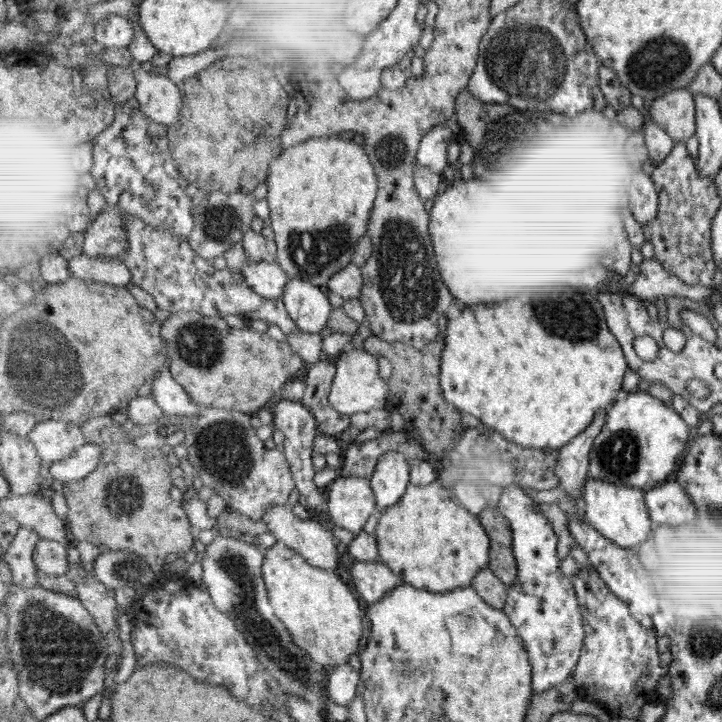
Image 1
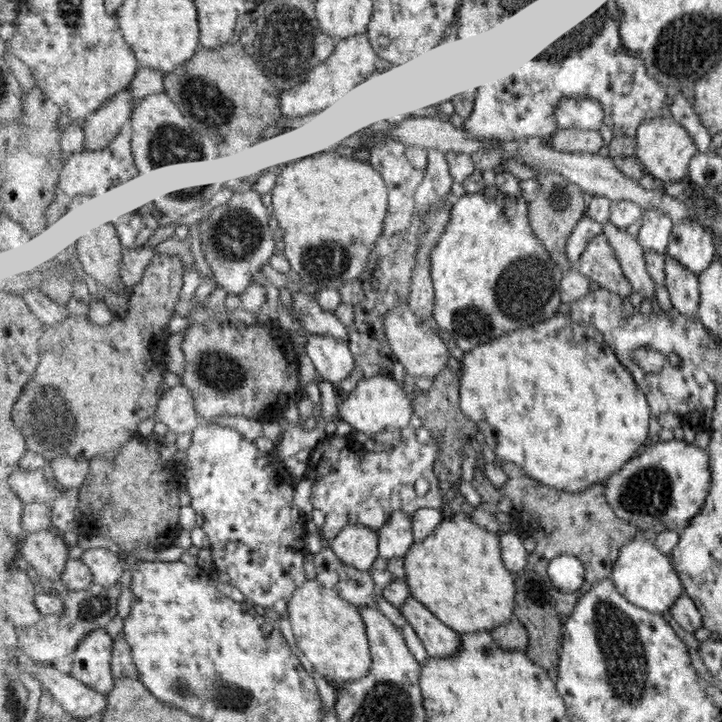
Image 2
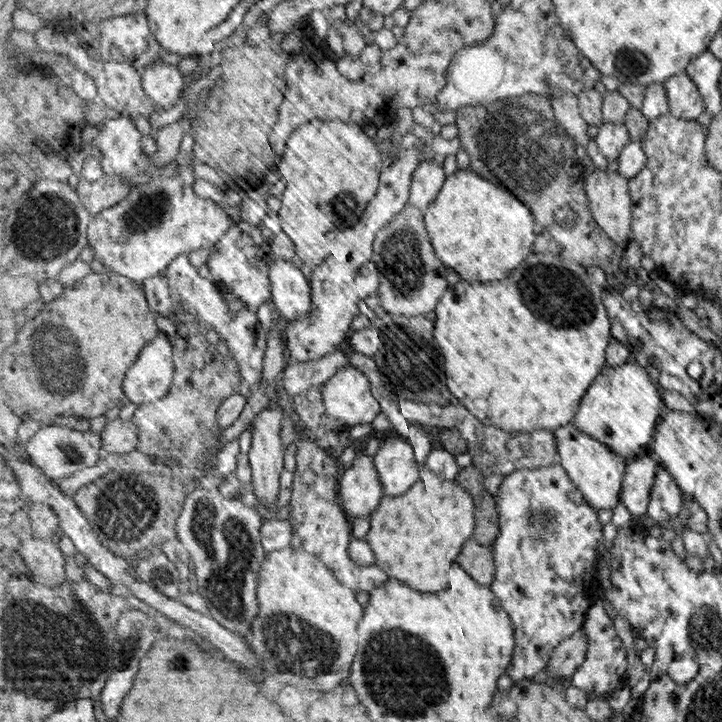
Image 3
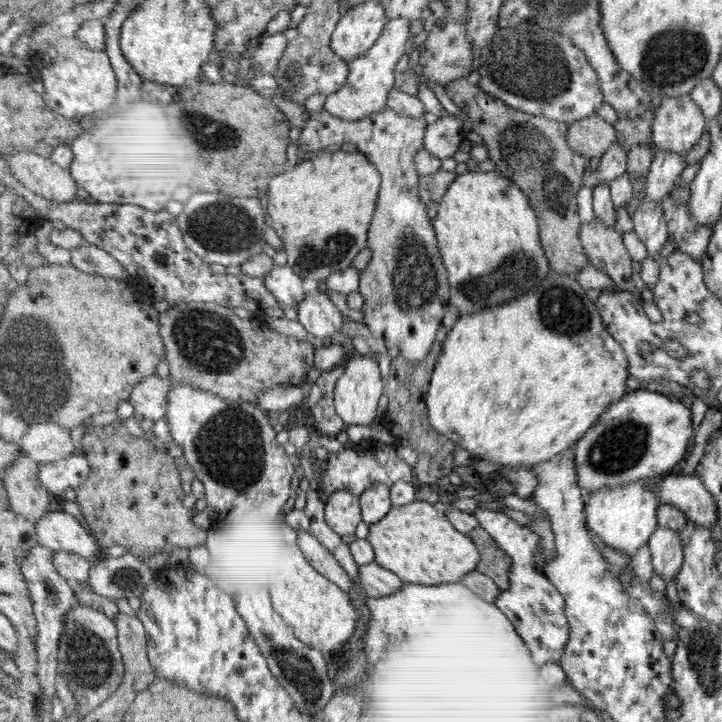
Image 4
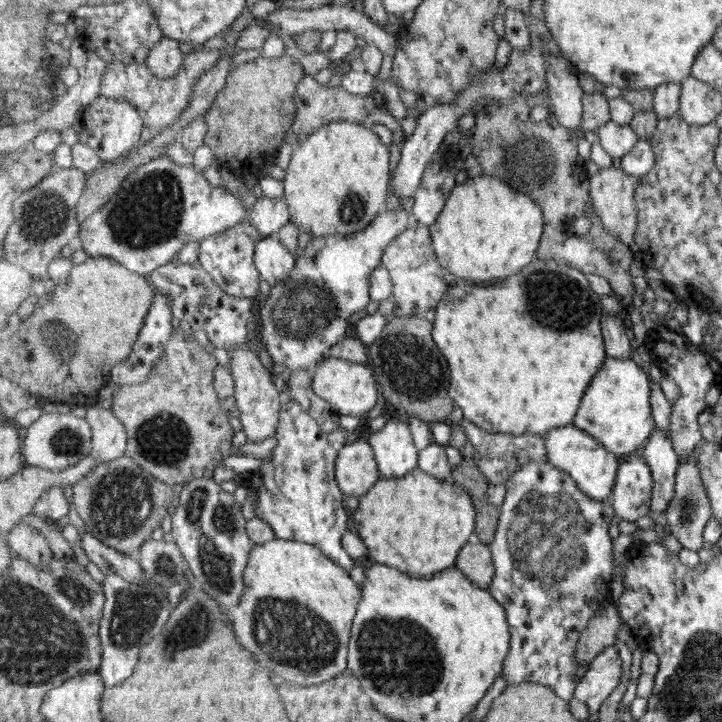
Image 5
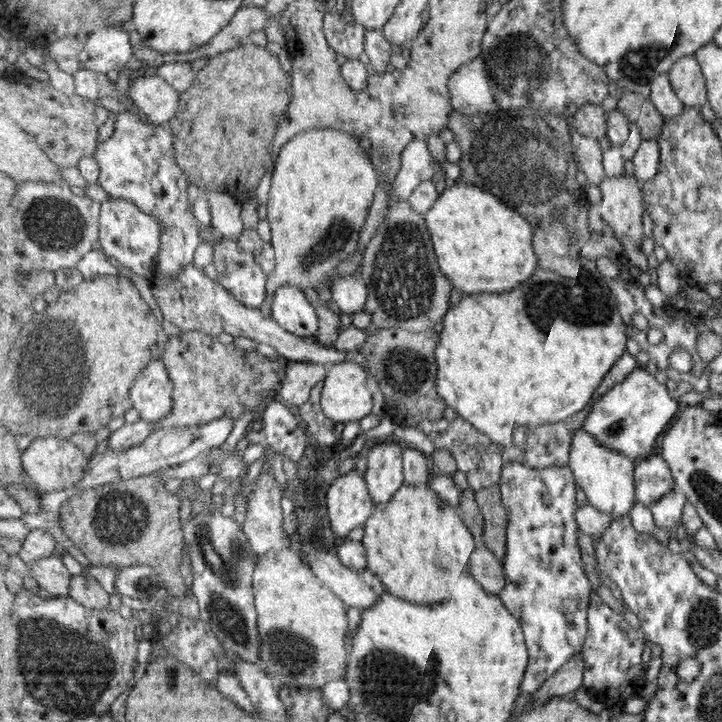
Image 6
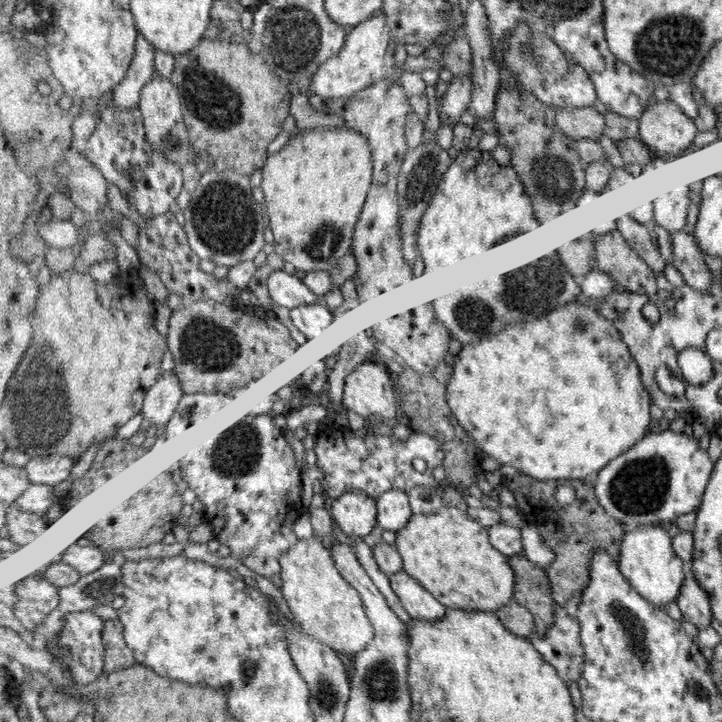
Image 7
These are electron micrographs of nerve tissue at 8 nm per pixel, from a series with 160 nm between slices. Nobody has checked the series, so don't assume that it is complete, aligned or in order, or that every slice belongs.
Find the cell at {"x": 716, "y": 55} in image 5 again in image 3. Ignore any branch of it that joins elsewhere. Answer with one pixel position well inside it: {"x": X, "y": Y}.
{"x": 706, "y": 69}

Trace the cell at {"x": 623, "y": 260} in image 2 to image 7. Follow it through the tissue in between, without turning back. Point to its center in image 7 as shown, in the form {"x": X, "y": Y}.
{"x": 639, "y": 234}

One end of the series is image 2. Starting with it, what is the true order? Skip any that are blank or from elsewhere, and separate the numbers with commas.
2, 7, 4, 1, 6, 3, 5

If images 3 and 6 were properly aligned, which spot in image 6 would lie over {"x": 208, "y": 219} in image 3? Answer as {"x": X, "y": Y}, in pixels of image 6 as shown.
{"x": 205, "y": 219}

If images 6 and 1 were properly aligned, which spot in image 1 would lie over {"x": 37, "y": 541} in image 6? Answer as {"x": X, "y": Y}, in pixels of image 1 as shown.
{"x": 36, "y": 519}

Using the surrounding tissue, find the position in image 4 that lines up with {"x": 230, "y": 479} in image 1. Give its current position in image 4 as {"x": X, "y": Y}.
{"x": 236, "y": 474}

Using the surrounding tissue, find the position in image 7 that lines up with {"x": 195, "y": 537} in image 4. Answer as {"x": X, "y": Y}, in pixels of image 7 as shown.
{"x": 194, "y": 536}

